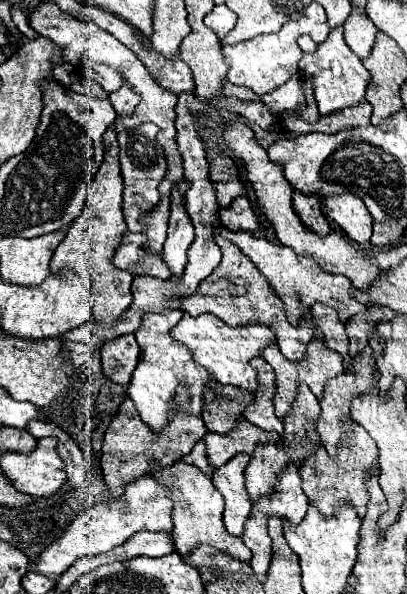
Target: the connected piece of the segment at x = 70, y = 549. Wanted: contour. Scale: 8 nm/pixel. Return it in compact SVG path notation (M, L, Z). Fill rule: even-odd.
M154 476L138 478L136 484L128 484L124 494L118 500L108 500L100 504L92 504L82 516L78 516L64 536L54 540L50 546L36 556L30 564L30 570L48 578L58 578L64 570L68 570L80 556L86 554L102 554L112 550L114 546L124 544L134 532L150 530L150 532L170 532L172 530L172 500L166 488L158 486Z

